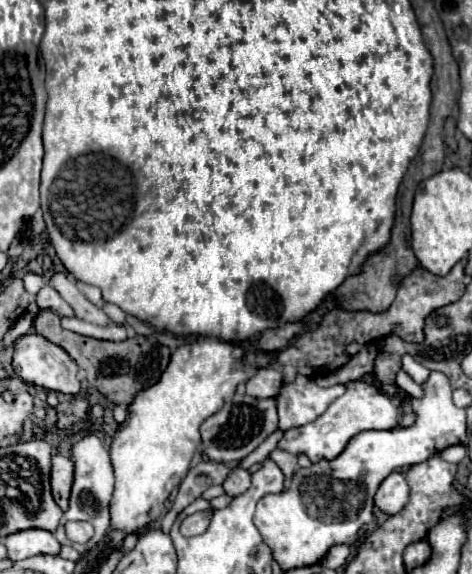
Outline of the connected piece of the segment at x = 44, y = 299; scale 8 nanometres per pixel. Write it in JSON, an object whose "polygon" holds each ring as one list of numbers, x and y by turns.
{"polygon":[[46,284,38,294,36,294,36,302,38,302,38,308,50,308,50,310,56,310,60,316,74,316,74,310,68,306,68,302,64,302,60,298,60,294,50,286]]}

